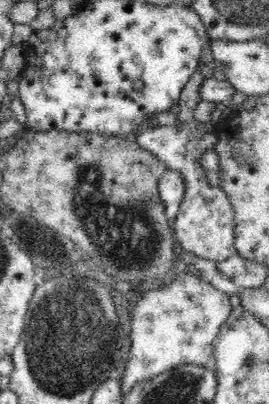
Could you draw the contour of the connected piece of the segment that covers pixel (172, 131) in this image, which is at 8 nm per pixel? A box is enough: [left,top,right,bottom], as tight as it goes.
[137,120,236,263]

